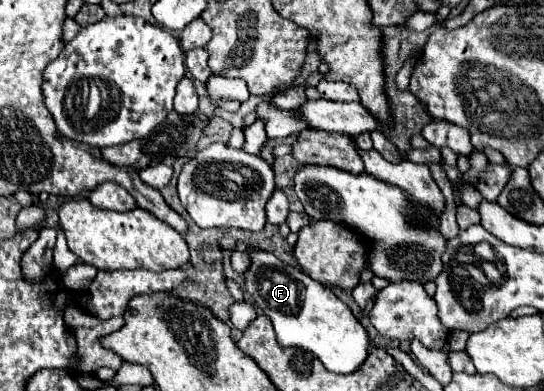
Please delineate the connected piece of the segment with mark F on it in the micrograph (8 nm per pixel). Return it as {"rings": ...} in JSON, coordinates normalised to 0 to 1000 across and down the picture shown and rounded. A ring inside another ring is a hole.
{"rings":[[[461,645],[461,685],[450,696],[450,737],[502,824],[517,885],[546,885],[575,900],[601,946],[616,957],[645,957],[678,905],[675,844],[608,742],[575,721],[553,691],[517,670],[498,645]]]}

